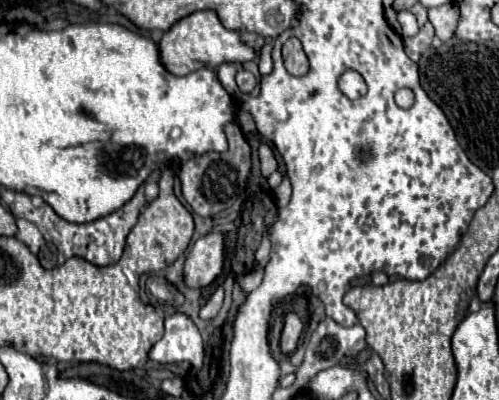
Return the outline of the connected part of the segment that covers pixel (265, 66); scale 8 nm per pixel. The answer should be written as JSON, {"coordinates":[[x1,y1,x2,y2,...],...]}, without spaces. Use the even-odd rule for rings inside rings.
{"coordinates":[[266,43,264,49,262,49,262,53,260,53,260,75,268,75,274,69,272,59,270,59,270,51,272,51,272,45]]}

